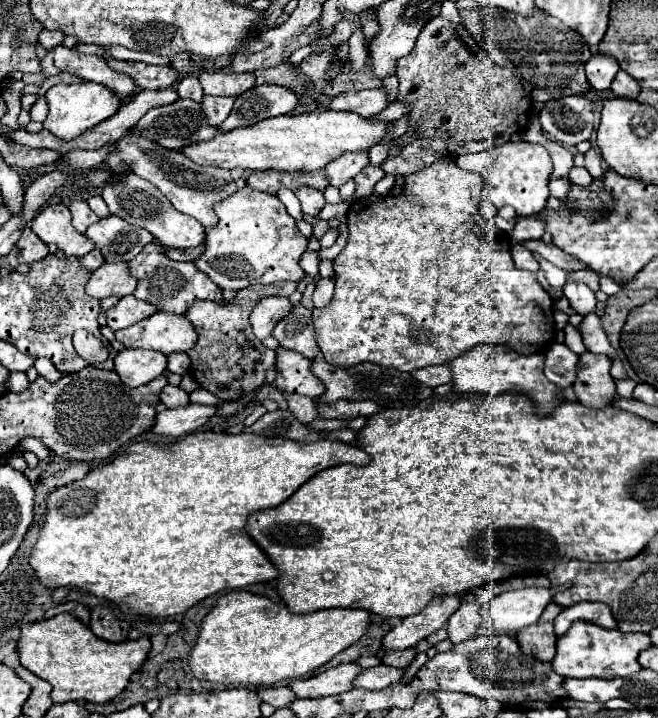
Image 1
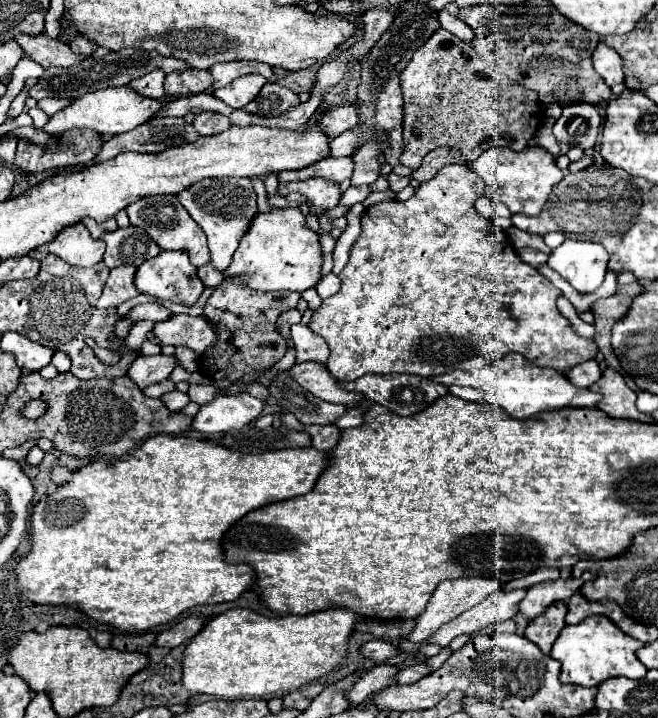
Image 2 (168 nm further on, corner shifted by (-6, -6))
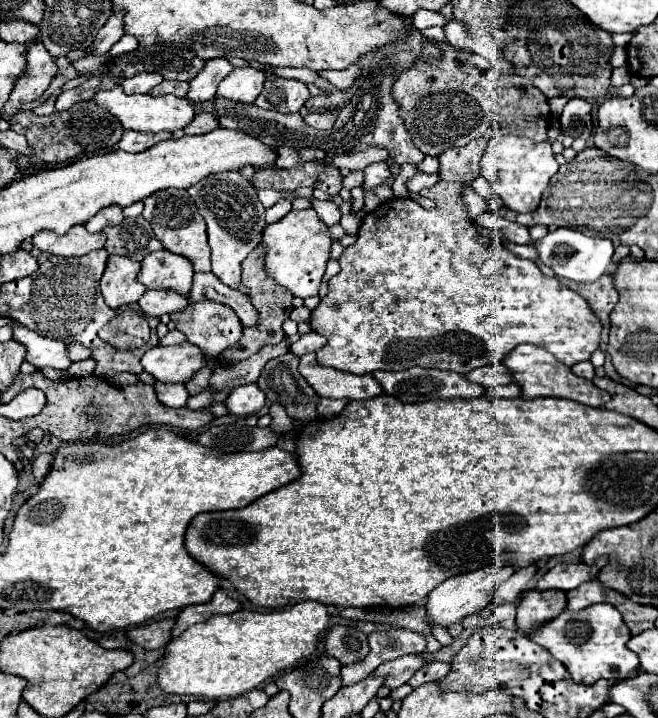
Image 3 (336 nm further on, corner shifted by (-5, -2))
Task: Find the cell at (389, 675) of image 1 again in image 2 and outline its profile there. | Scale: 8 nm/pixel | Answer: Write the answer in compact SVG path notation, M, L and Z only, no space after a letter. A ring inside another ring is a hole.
M415 663L415 665L401 669L397 673L397 681L399 681L399 685L411 685L411 683L417 683L419 679L423 679L427 673L433 673L433 669L427 663Z

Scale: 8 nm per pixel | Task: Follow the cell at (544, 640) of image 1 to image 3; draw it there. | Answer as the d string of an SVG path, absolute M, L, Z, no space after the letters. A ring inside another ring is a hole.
M528 591L516 615L516 625L522 633L530 635L538 627L546 625L554 617L558 617L566 607L566 593L564 591Z

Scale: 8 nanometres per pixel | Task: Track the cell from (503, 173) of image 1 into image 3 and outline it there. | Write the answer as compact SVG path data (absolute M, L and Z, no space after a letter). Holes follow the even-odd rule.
M514 135L492 139L480 161L482 177L492 185L496 193L500 193L504 205L516 213L532 213L538 209L540 197L548 187L550 177L558 171L558 167L560 165L556 163L548 141L534 143L528 137L514 137Z

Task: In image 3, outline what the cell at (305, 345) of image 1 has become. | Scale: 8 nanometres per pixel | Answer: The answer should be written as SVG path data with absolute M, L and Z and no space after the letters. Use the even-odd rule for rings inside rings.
M310 331L310 333L300 335L300 339L290 347L290 351L292 351L294 355L302 357L302 355L306 355L306 353L316 353L316 351L322 349L324 345L326 345L326 339L324 339L322 335L318 335L318 333Z

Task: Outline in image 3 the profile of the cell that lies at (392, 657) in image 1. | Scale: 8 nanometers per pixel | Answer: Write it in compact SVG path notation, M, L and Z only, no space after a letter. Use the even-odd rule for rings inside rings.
M344 625L334 627L324 637L324 643L326 643L326 653L338 659L342 665L362 661L370 653L368 637L354 627L344 627Z

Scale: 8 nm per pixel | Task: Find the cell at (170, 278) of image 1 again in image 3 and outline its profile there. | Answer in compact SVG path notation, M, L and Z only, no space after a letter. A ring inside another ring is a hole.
M166 249L146 255L138 273L138 281L148 289L172 289L182 295L188 295L192 289L192 279L192 263Z

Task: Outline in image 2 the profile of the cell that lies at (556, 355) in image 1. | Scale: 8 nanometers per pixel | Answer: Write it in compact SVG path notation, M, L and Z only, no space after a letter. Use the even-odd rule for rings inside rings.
M593 359L593 361L585 361L585 363L579 363L579 365L575 365L569 373L565 373L567 375L567 379L573 383L573 385L577 385L577 387L589 387L589 385L593 385L599 377L601 377L601 369L599 369L599 365L597 365L597 361Z

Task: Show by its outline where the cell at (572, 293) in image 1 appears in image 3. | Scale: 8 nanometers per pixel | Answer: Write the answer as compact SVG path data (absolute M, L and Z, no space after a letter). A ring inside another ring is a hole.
M556 229L548 233L534 245L540 251L540 261L554 269L554 273L562 279L572 279L576 283L594 283L602 277L610 259L614 255L614 245L610 239L602 237L586 237L572 229Z

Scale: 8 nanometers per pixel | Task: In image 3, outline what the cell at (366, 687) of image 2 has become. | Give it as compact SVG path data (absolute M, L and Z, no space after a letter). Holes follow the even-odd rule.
M404 655L400 659L388 661L384 665L380 665L374 675L376 677L384 677L384 687L388 689L396 689L404 683L408 683L408 679L412 677L412 671L420 669L426 661L422 661L422 655Z

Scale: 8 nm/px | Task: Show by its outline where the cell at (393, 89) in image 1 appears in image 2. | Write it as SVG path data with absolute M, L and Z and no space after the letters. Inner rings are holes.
M367 143L353 155L355 171L351 175L351 185L371 185L381 175L381 165L377 163L375 155L379 155L377 143Z

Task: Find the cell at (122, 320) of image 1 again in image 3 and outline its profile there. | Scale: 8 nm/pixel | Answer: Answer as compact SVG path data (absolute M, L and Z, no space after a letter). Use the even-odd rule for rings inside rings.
M146 291L140 297L138 305L144 311L144 315L150 315L150 317L160 317L164 313L172 315L186 309L188 295L182 297L182 295L176 295L174 291Z

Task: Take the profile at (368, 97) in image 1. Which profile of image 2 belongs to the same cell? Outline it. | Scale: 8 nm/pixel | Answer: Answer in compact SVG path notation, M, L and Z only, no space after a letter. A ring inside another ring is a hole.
M343 105L343 107L337 107L329 113L323 115L323 119L319 121L321 123L321 129L331 137L339 137L343 131L355 127L359 123L359 115L357 115L357 107L353 105Z

